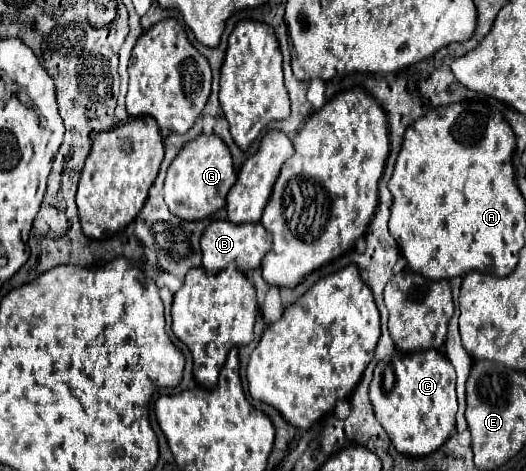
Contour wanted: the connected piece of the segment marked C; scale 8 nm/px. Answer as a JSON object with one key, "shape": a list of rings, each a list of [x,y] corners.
{"shape":[[[435,349],[413,353],[399,351],[377,363],[369,385],[369,399],[377,421],[399,453],[429,455],[447,441],[455,427],[457,399],[453,365]]]}

